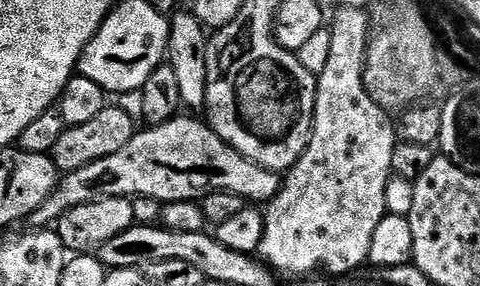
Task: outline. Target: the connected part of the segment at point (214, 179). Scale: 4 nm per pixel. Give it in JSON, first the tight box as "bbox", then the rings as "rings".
{"bbox":[28,115,283,231],"rings":[[[178,115],[162,125],[149,125],[142,133],[141,130],[134,132],[131,143],[115,151],[115,155],[64,174],[52,195],[28,217],[28,228],[36,231],[52,226],[71,207],[108,197],[150,197],[160,203],[200,202],[212,193],[234,193],[245,202],[261,207],[277,198],[283,184],[278,170],[259,167],[259,163],[239,155],[235,147],[215,135],[208,123],[193,117],[196,116]]]}

